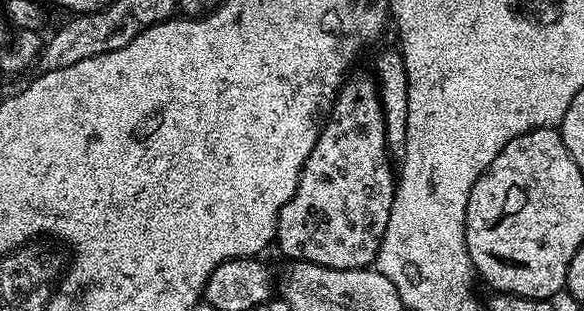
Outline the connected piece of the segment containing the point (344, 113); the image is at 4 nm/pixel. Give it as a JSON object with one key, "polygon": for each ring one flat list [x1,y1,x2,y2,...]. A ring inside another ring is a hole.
{"polygon":[[350,77,341,91,337,93,337,99,333,101,333,108,329,111,323,125,320,127,315,148,311,148,311,156,307,156,303,172,299,176,299,184,295,188,295,196,283,204,277,221,276,245,281,245,281,250,289,260,304,260,314,262,320,266,330,266,336,270,364,270,372,267,377,261,379,244,383,240,383,232,387,228,387,216,391,216,391,204,393,203,393,192,395,189,395,170,389,167,391,151,385,140,385,116,381,113,381,100,379,97,379,86,372,77,356,78]]}

